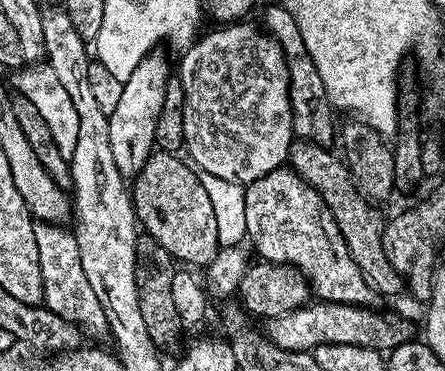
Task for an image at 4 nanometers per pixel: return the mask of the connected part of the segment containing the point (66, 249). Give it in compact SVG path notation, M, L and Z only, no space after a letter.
M37 221L34 241L38 243L38 264L42 268L43 305L50 312L62 316L62 320L70 320L80 327L85 335L93 334L100 338L104 334L105 337L109 333L108 313L104 311L102 300L98 300L98 292L90 284L90 280L86 280L75 233L64 224Z

